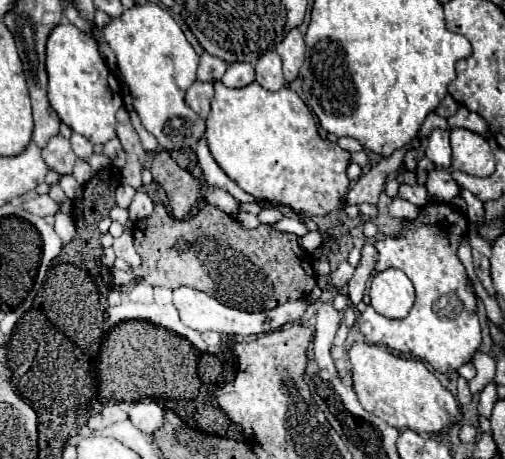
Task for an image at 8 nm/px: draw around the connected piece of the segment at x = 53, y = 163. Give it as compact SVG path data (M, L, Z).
M55 136L53 140L49 140L49 144L45 146L43 152L43 160L49 168L57 170L57 172L73 172L75 166L75 152L71 148L71 142L63 136Z

